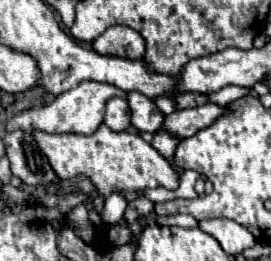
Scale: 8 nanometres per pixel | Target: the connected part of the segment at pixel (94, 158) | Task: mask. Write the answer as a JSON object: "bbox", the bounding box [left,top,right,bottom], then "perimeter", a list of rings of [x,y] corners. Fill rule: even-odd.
{"bbox":[33,124,179,200],"perimeter":[[[101,124],[93,134],[47,134],[43,130],[33,130],[33,138],[39,150],[49,158],[51,168],[61,180],[75,178],[79,174],[91,178],[101,196],[109,196],[115,190],[125,192],[127,200],[135,200],[137,192],[145,188],[165,186],[175,190],[179,186],[179,172],[151,146],[139,132],[113,132]]]}

